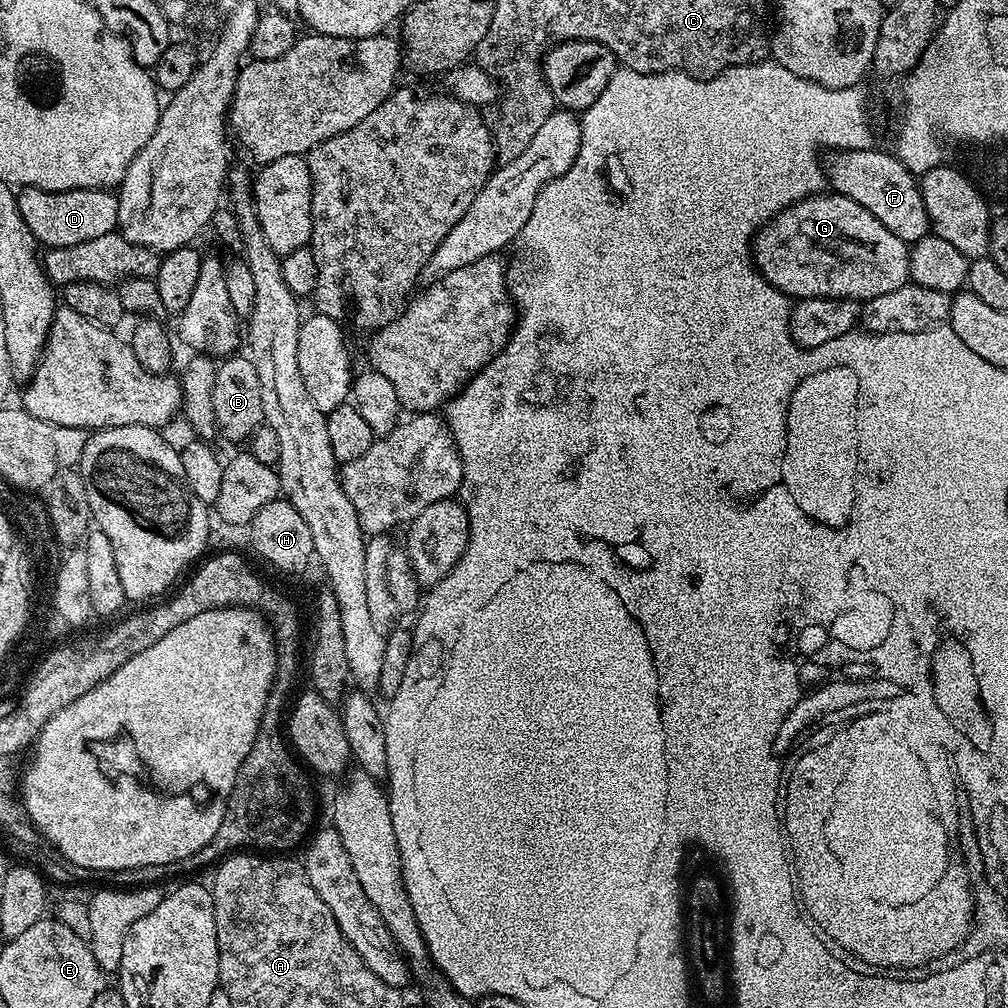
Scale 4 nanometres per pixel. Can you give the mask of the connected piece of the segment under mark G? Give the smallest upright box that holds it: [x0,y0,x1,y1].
[751,194,909,301]

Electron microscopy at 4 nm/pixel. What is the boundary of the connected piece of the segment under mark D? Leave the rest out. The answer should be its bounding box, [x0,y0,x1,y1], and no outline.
[16,186,118,248]

